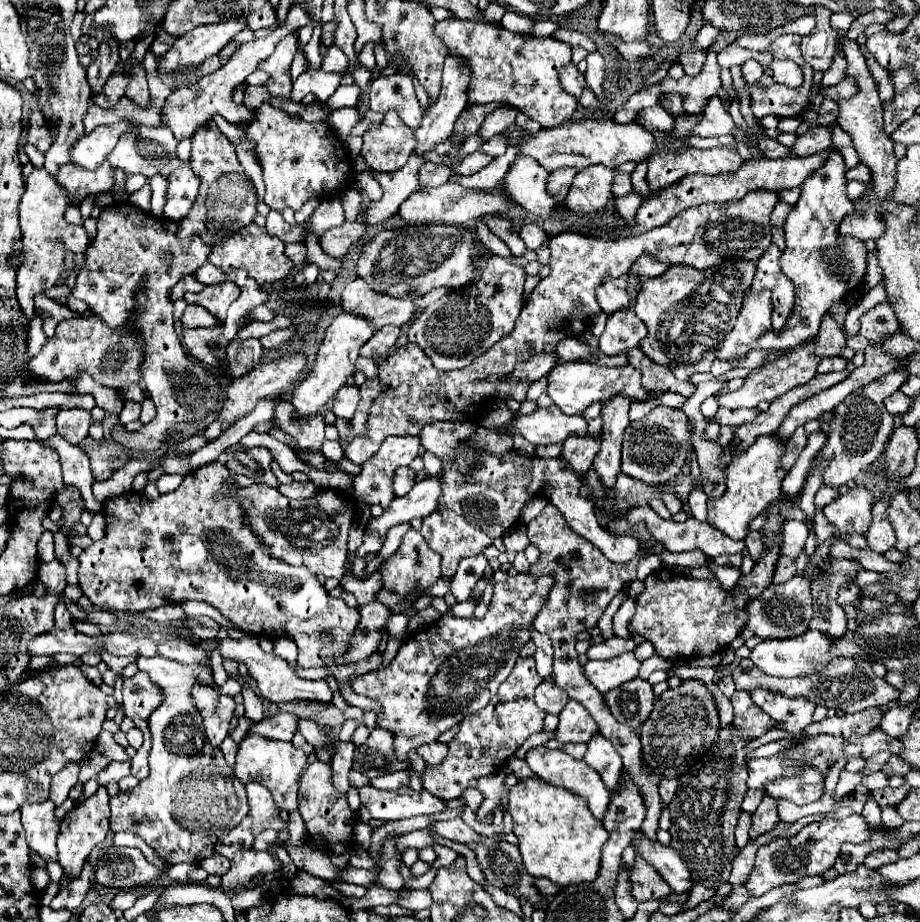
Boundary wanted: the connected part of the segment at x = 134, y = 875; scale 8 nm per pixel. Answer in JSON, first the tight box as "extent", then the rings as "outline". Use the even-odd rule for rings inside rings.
{"extent":[95,845,163,889],"outline":[[[111,845],[95,865],[95,875],[101,885],[127,889],[153,883],[153,879],[163,875],[163,871],[149,863],[141,849]]]}

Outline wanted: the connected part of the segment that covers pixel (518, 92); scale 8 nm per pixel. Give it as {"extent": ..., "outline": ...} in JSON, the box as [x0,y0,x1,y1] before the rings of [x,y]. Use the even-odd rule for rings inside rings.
{"extent":[435,17,579,129],"outline":[[[449,17],[445,21],[435,23],[435,33],[443,39],[449,53],[461,55],[465,59],[465,65],[471,69],[471,87],[469,87],[469,101],[473,103],[489,103],[489,101],[507,101],[509,105],[521,107],[531,119],[539,121],[545,129],[561,125],[565,119],[573,115],[573,111],[579,107],[577,99],[563,91],[557,69],[567,65],[571,61],[571,47],[563,41],[551,39],[551,37],[535,37],[535,35],[519,35],[511,33],[499,25],[491,23],[471,23],[461,21],[457,17]]]}

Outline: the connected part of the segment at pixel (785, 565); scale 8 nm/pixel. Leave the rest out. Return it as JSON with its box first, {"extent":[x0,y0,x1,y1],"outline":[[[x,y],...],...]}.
{"extent":[773,557,795,583],"outline":[[[789,557],[777,559],[777,575],[773,575],[773,583],[789,581],[795,575],[795,561]]]}

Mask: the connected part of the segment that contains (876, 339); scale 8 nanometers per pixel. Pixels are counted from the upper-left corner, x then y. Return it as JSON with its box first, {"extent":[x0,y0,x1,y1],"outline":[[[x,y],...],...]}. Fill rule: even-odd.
{"extent":[861,303,899,343],"outline":[[[879,303],[873,309],[869,309],[867,313],[861,315],[861,335],[867,337],[871,343],[881,343],[881,339],[885,335],[893,335],[899,333],[899,321],[893,313],[893,309],[889,307],[889,303]]]}

